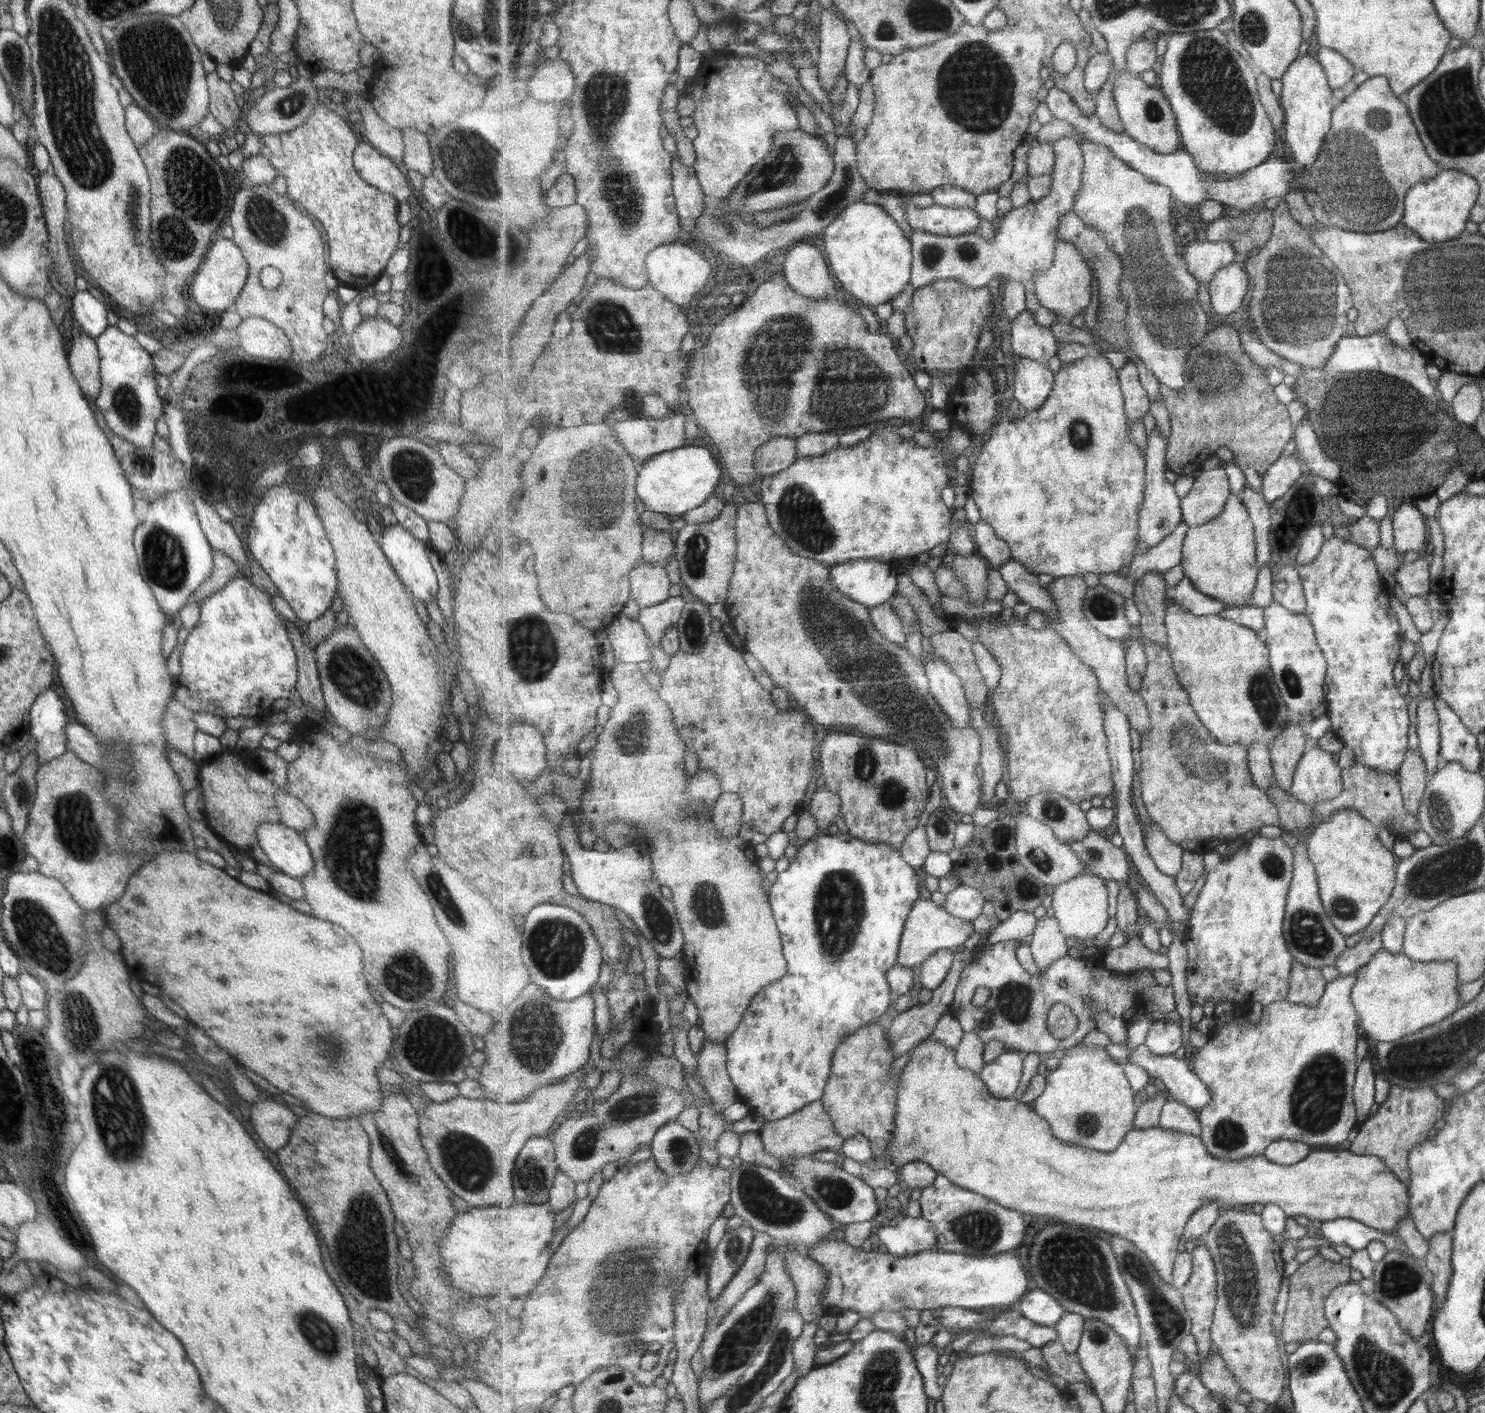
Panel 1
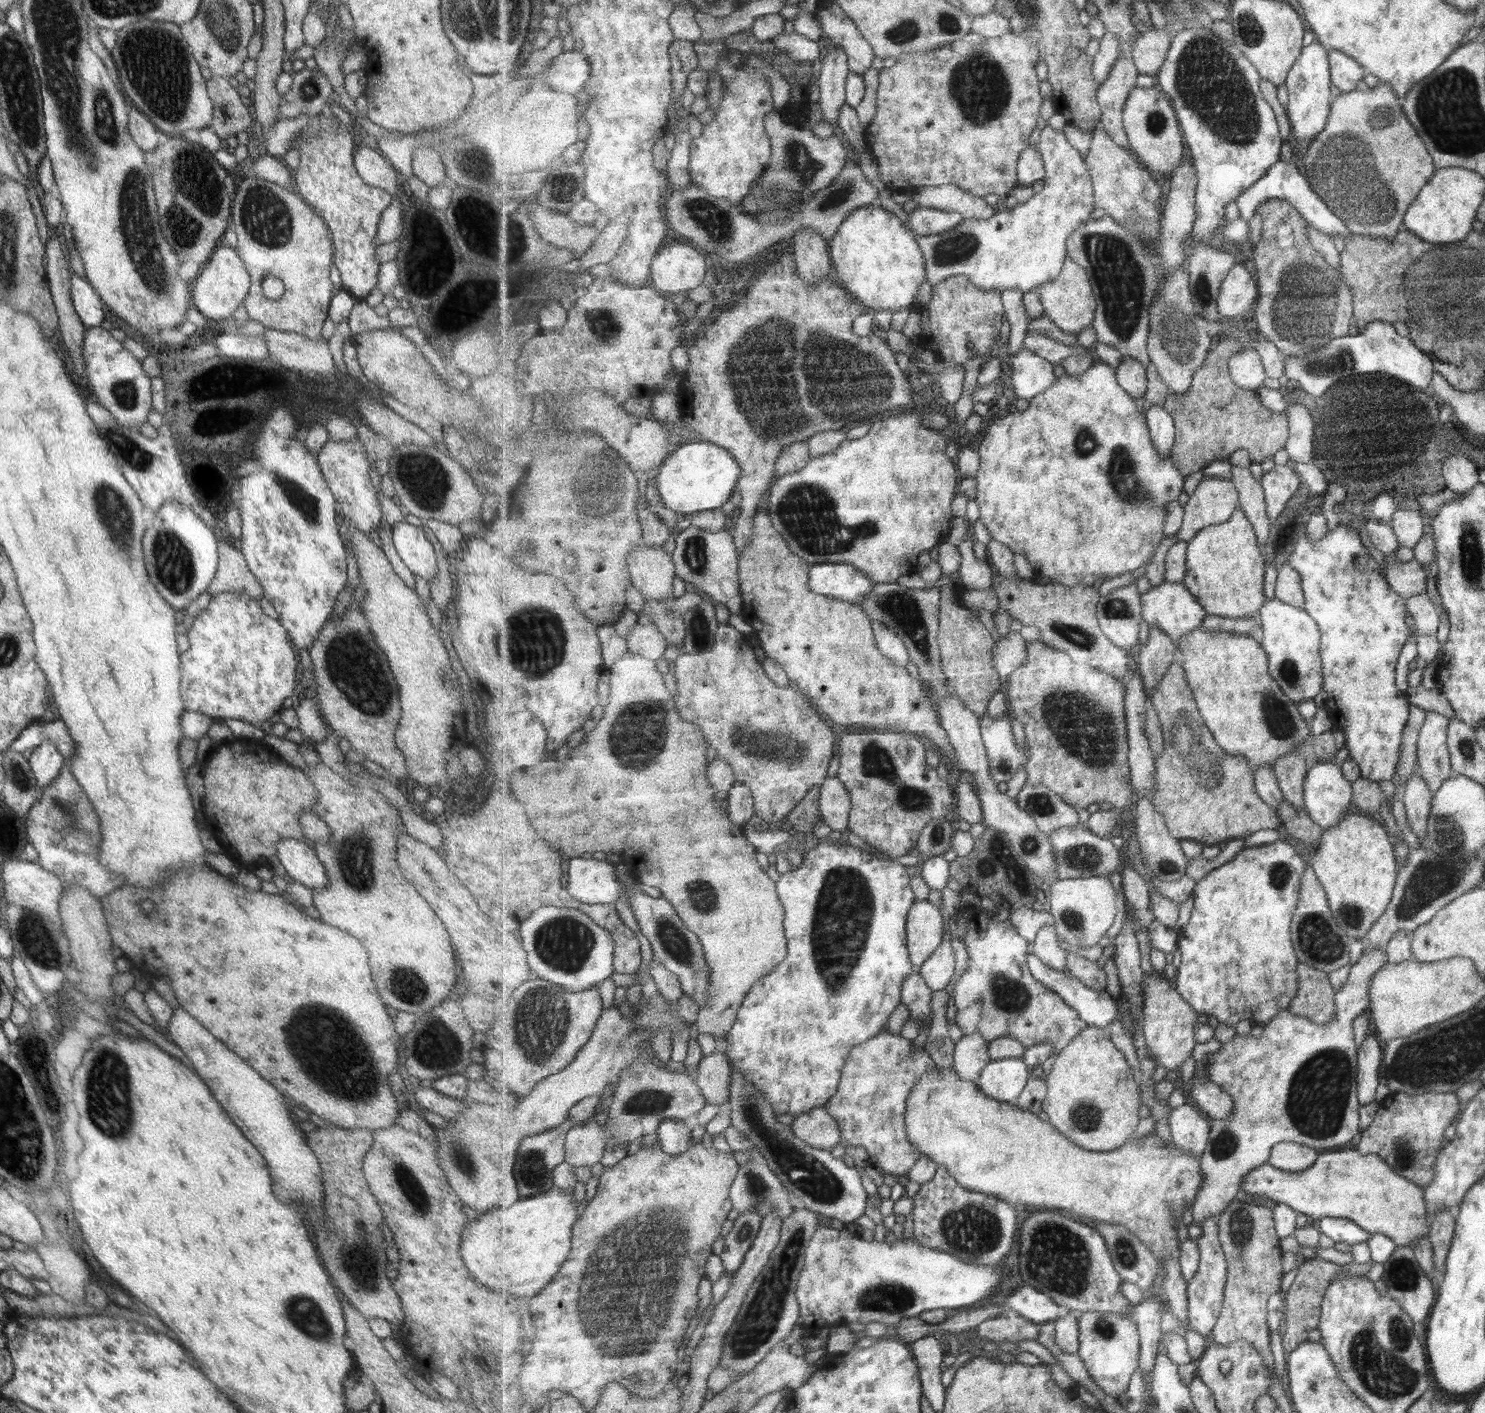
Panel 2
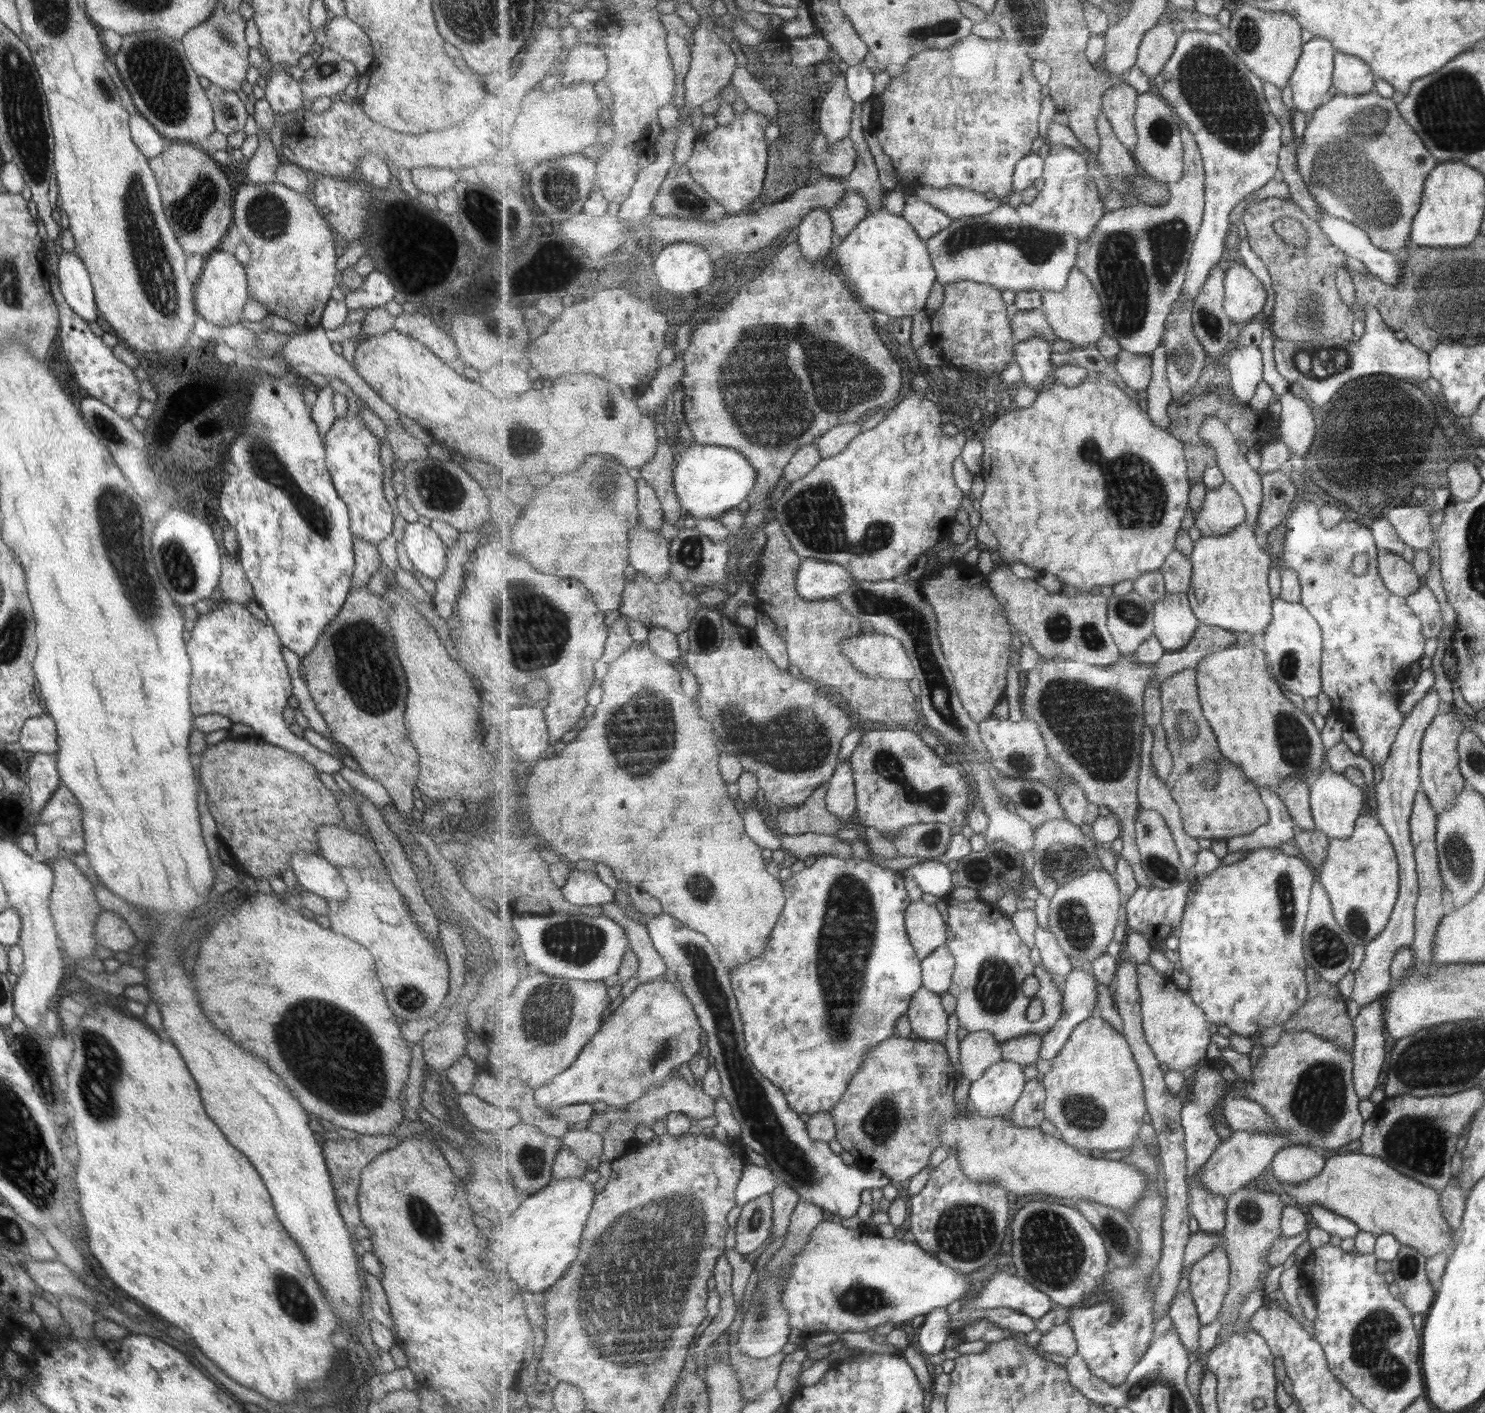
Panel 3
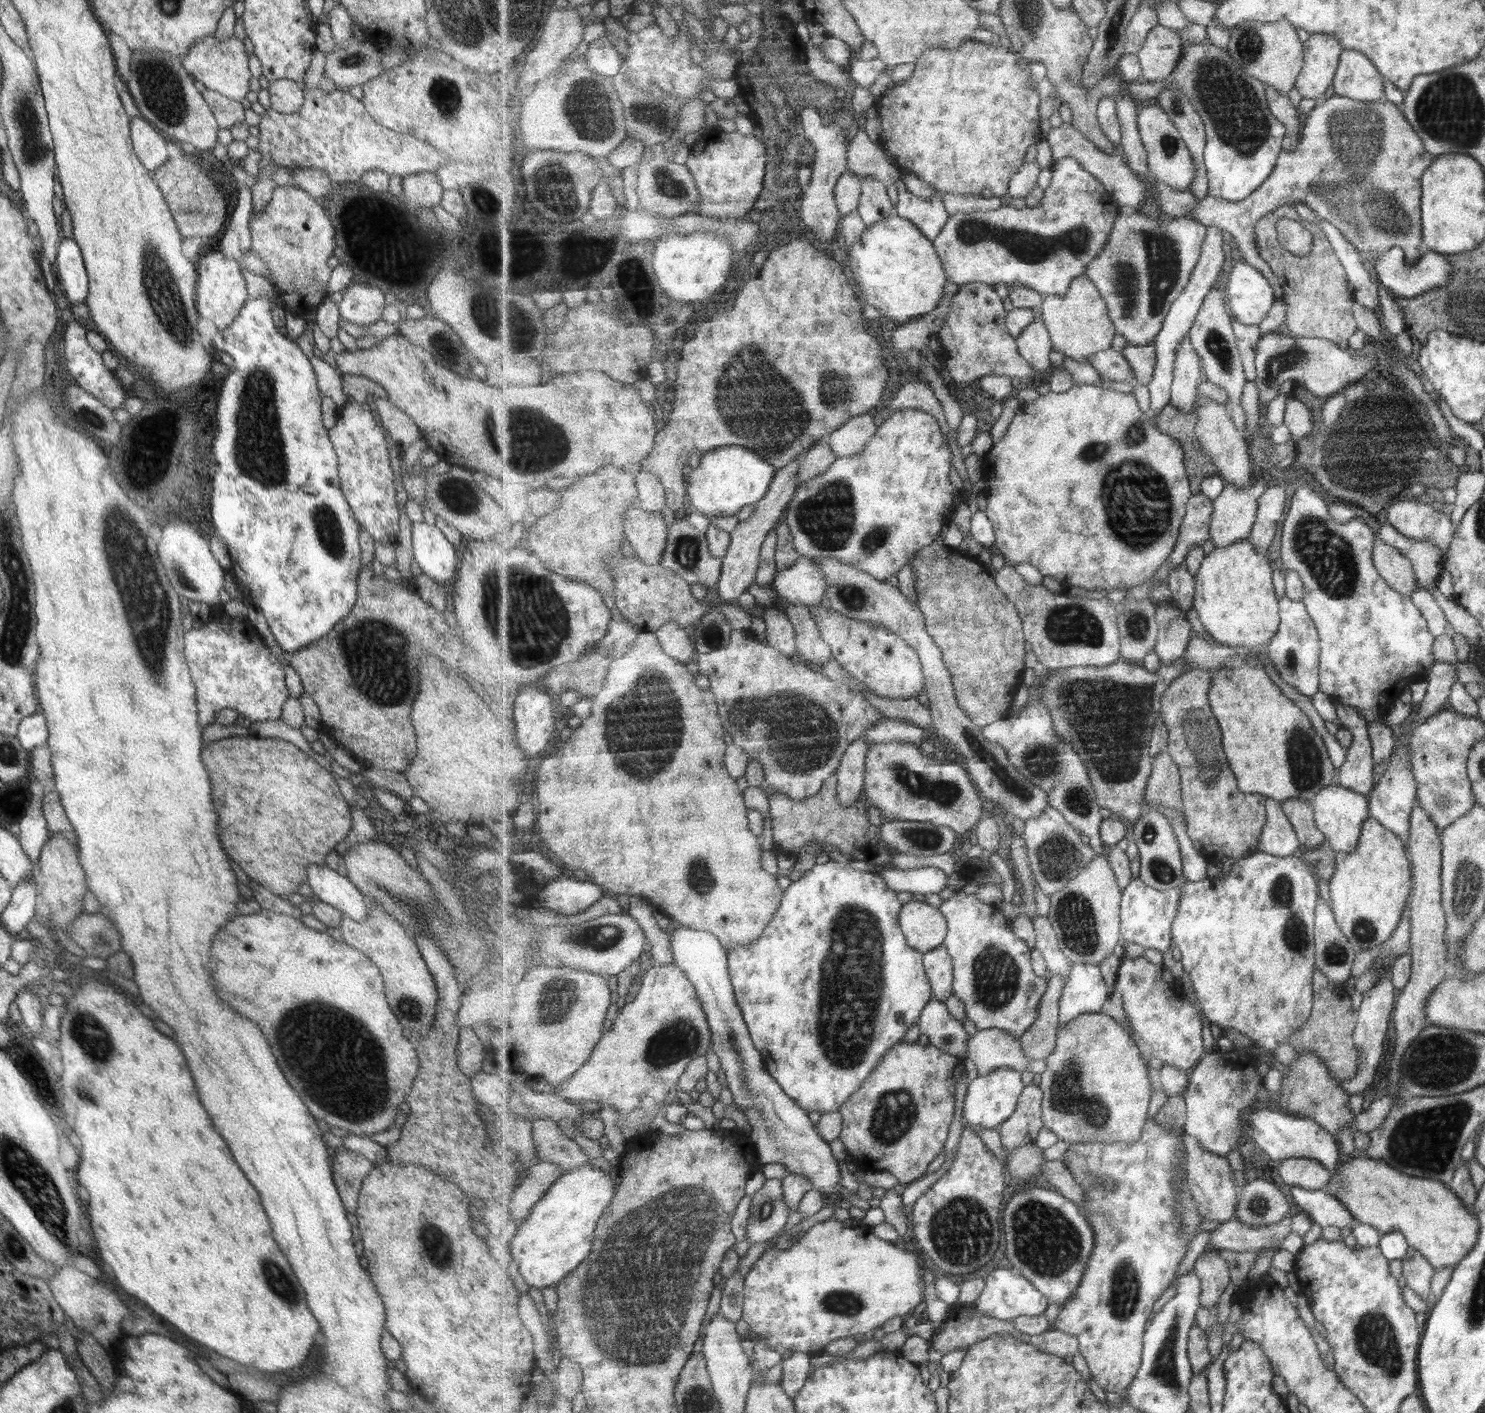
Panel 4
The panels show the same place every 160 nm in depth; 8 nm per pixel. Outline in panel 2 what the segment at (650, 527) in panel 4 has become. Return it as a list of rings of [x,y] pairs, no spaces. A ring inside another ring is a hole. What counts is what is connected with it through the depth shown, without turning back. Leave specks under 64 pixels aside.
[[[639,545],[627,559],[632,585],[644,600],[669,600],[674,596],[676,568],[664,547]]]

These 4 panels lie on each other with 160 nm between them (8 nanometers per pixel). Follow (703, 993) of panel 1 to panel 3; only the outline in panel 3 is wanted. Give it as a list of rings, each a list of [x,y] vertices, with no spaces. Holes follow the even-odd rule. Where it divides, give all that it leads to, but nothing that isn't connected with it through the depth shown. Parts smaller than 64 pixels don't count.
[[[635,643],[629,647],[623,656],[609,665],[608,675],[601,682],[601,688],[605,690],[603,702],[597,706],[595,718],[589,722],[589,726],[578,733],[574,741],[568,743],[563,748],[561,757],[549,759],[539,759],[534,765],[525,768],[518,778],[517,792],[519,798],[516,801],[525,800],[527,794],[527,821],[533,832],[536,833],[549,848],[558,854],[562,859],[571,865],[579,860],[593,860],[602,862],[608,866],[617,882],[628,882],[630,886],[635,886],[639,890],[645,890],[660,901],[662,910],[667,914],[677,917],[677,920],[684,922],[689,928],[697,929],[697,932],[705,933],[709,937],[712,945],[717,947],[724,965],[731,971],[736,971],[742,964],[751,962],[759,958],[768,948],[773,929],[786,905],[786,894],[784,885],[779,879],[767,872],[765,860],[761,854],[761,846],[748,835],[745,828],[744,817],[737,812],[735,802],[729,798],[727,792],[727,781],[721,776],[720,756],[721,751],[717,748],[713,740],[713,724],[704,717],[699,716],[700,709],[694,698],[685,696],[681,688],[681,674],[673,668],[673,664],[661,658],[646,643]]]

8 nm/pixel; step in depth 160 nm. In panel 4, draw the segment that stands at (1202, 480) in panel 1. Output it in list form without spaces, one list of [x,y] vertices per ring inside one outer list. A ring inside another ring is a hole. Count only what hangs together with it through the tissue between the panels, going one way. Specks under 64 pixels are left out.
[[[1259,479],[1245,490],[1229,482],[1224,485],[1224,491],[1214,500],[1210,526],[1214,545],[1229,548],[1250,538],[1258,519],[1259,499],[1268,487]]]

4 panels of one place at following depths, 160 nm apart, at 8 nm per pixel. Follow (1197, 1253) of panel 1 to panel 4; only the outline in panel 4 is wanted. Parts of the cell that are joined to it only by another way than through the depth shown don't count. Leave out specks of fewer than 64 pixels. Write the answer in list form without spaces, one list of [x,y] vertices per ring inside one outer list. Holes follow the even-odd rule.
[[[1185,1132],[1183,1134],[1186,1146],[1186,1178],[1191,1196],[1196,1200],[1199,1212],[1207,1219],[1219,1221],[1220,1224],[1236,1217],[1239,1189],[1232,1176],[1232,1168],[1225,1156],[1205,1150],[1201,1142]],[[1214,1246],[1206,1248],[1196,1258],[1192,1270],[1201,1281],[1201,1307],[1213,1308],[1221,1300],[1219,1296],[1232,1282],[1228,1262]]]

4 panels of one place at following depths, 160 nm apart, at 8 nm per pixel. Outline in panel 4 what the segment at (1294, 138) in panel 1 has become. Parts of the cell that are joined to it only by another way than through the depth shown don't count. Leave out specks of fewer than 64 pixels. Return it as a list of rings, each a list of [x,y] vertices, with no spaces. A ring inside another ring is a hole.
[[[1308,33],[1308,38],[1304,42],[1304,66],[1301,67],[1300,74],[1297,75],[1296,88],[1301,98],[1315,99],[1319,101],[1319,94],[1327,90],[1331,80],[1335,78],[1337,58],[1340,58],[1339,44],[1336,37],[1323,33]]]

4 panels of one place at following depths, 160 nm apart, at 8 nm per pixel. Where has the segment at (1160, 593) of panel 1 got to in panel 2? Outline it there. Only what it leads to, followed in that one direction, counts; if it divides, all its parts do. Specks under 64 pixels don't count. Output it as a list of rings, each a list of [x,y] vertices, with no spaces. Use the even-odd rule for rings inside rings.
[[[1151,624],[1147,642],[1145,642],[1138,658],[1138,671],[1144,680],[1148,695],[1154,692],[1156,686],[1168,673],[1175,652],[1178,652],[1178,647],[1167,635],[1167,632],[1163,632],[1159,627]]]

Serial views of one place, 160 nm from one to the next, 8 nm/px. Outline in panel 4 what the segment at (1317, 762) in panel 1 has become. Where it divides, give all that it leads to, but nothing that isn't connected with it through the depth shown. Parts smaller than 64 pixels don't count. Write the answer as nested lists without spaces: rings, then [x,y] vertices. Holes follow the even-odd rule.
[[[1334,783],[1322,788],[1310,800],[1310,804],[1316,827],[1323,833],[1329,849],[1334,853],[1353,852],[1353,848],[1357,845],[1362,822],[1368,817],[1367,796]]]

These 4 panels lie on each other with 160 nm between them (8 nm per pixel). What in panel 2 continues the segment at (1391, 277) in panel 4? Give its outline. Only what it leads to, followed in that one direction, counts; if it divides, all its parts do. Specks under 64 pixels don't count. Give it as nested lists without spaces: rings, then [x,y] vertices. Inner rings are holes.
[[[1281,160],[1277,164],[1273,165],[1259,182],[1256,182],[1248,188],[1237,200],[1239,204],[1239,217],[1243,218],[1245,221],[1251,221],[1254,219],[1256,210],[1269,199],[1280,198],[1289,201],[1293,208],[1300,213],[1300,216],[1308,222],[1315,231],[1319,231],[1327,236],[1339,236],[1342,240],[1346,240],[1350,233],[1347,228],[1341,224],[1341,220],[1337,216],[1333,216],[1325,204],[1321,202],[1321,199],[1309,188],[1307,184],[1307,179],[1302,175],[1299,168],[1297,168],[1293,163],[1285,163]]]

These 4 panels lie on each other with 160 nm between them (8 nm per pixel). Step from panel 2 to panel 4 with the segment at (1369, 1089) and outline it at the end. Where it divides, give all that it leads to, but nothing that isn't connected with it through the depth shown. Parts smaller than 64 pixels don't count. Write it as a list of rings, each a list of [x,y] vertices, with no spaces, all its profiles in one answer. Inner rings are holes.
[[[1389,968],[1383,969],[1373,983],[1371,988],[1368,988],[1362,994],[1362,999],[1358,1010],[1355,1011],[1354,1029],[1352,1032],[1353,1046],[1357,1049],[1357,1068],[1355,1068],[1355,1076],[1349,1081],[1341,1081],[1341,1086],[1345,1093],[1350,1095],[1361,1093],[1370,1086],[1373,1081],[1379,1058],[1383,1054],[1383,1040],[1385,1040],[1385,1030],[1387,1030],[1387,1020],[1391,1014],[1391,1006],[1395,1002],[1393,998],[1394,986],[1390,981]]]

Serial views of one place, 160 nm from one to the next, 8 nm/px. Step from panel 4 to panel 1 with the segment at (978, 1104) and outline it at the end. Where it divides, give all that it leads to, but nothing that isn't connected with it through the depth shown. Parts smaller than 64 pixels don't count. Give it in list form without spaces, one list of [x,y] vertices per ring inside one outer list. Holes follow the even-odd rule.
[[[1015,1050],[999,1056],[991,1063],[987,1063],[979,1077],[988,1086],[993,1096],[1002,1099],[1016,1097],[1024,1076],[1024,1055]]]

